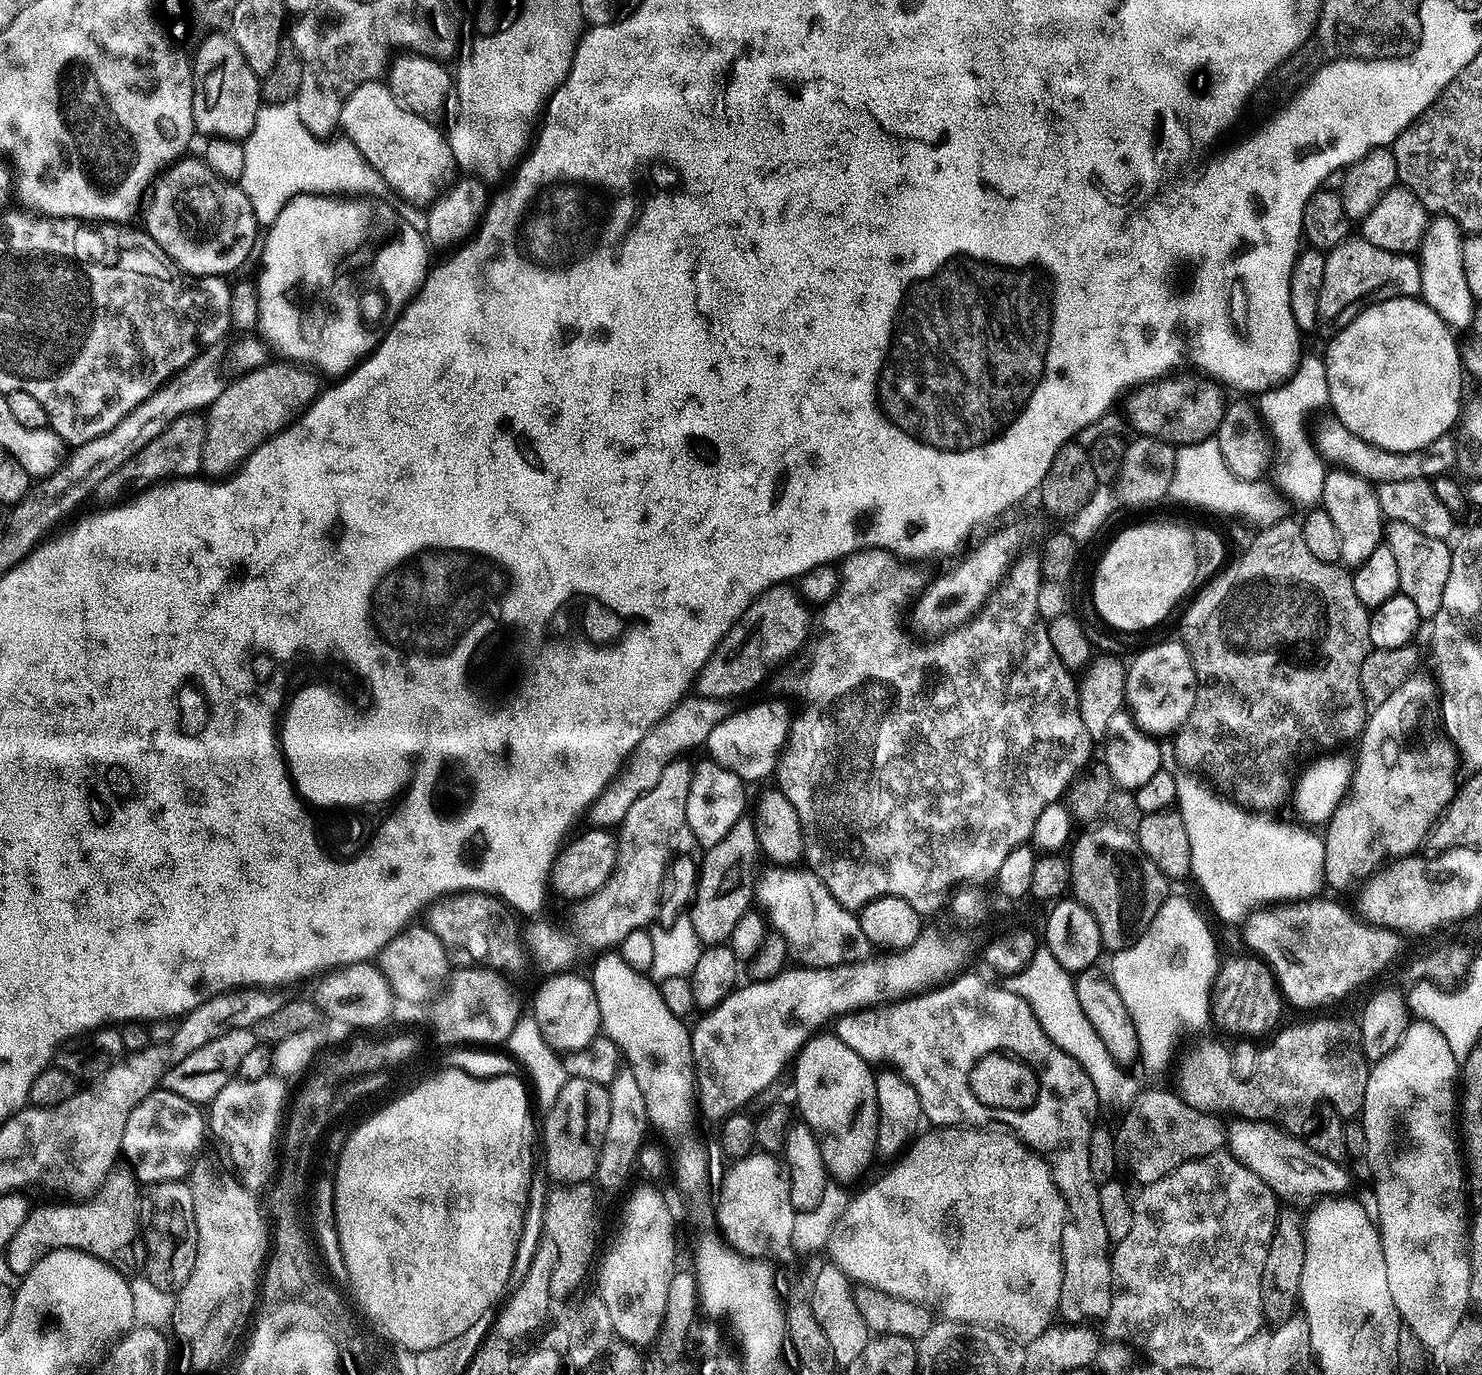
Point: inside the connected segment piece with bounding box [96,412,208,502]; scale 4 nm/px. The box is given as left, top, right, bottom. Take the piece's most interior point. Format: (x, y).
(178, 452)

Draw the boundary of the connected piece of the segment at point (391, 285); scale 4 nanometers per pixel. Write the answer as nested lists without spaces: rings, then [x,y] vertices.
[[[301,195],[286,202],[281,212],[266,228],[268,237],[263,237],[260,252],[260,264],[264,269],[260,276],[255,277],[258,296],[258,332],[273,349],[280,351],[285,360],[298,364],[307,364],[319,370],[325,377],[339,378],[352,371],[368,353],[373,352],[380,337],[385,331],[385,322],[391,321],[400,309],[413,299],[426,275],[426,265],[429,263],[428,252],[424,249],[425,237],[402,220],[395,207],[387,199],[369,198],[366,195]]]

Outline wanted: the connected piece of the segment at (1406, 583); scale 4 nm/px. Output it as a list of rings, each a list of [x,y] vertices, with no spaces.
[[[1391,522],[1386,528],[1386,542],[1394,550],[1398,566],[1399,595],[1410,598],[1418,609],[1421,621],[1431,622],[1442,606],[1442,594],[1446,591],[1446,578],[1450,578],[1452,549],[1448,540],[1429,538],[1422,530],[1414,530],[1404,522]]]

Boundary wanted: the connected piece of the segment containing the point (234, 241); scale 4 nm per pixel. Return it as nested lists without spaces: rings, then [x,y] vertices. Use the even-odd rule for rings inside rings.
[[[188,159],[176,160],[155,177],[142,228],[179,271],[189,276],[227,277],[228,272],[247,262],[252,247],[254,252],[258,244],[258,225],[250,198],[239,183],[224,180],[203,159]]]

